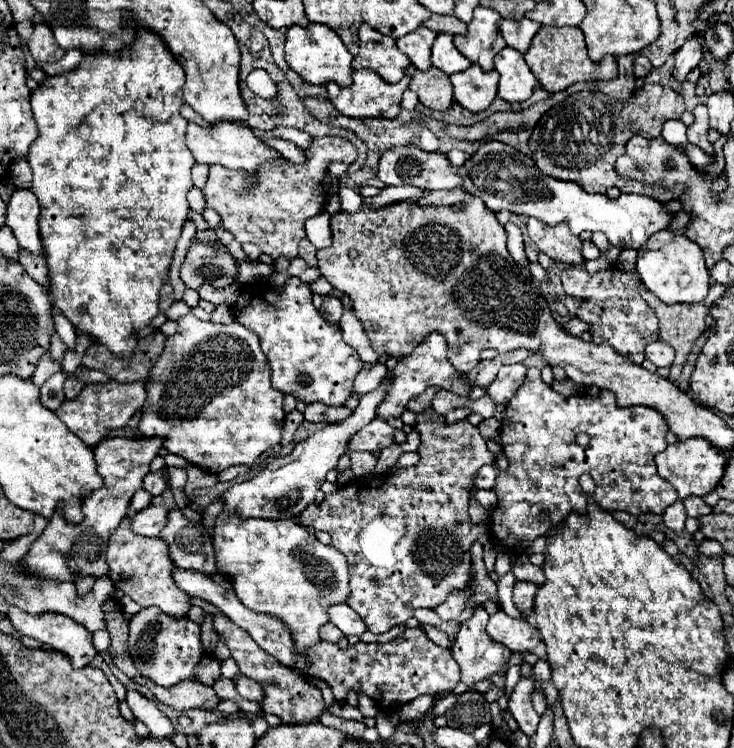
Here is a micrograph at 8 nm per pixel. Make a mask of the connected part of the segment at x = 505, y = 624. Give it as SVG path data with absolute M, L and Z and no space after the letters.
M498 610L490 622L488 622L488 634L510 648L512 652L532 652L542 640L538 630L528 622L526 614L520 614L520 618L510 618L506 612Z

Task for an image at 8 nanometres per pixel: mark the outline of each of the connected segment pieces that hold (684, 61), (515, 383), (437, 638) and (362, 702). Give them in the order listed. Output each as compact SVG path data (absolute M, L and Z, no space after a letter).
M700 34L692 36L692 40L686 40L684 46L674 54L676 62L674 62L674 70L672 76L678 84L682 84L688 76L690 70L694 70L698 66L698 62L702 60L702 40Z
M514 364L514 366L502 366L496 380L486 386L486 396L490 396L496 404L506 404L508 396L524 382L526 376L526 366L524 364Z
M422 624L422 628L430 634L430 638L434 638L434 642L436 642L438 646L442 646L442 648L450 648L450 638L448 638L444 632L440 632L438 628L428 626L428 624Z
M358 694L358 710L360 710L366 718L374 718L374 716L378 714L378 704L376 704L376 700L372 700L370 696Z

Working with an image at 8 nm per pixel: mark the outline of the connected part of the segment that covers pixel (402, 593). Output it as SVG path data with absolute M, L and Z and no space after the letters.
M426 410L418 414L416 428L422 440L418 448L420 462L416 466L388 476L356 478L352 484L326 496L322 504L310 504L298 518L304 526L328 532L332 536L332 546L346 556L350 566L348 606L360 614L368 630L374 634L384 634L390 628L404 624L412 618L416 608L436 608L450 592L466 586L470 578L470 546L476 540L468 516L470 488L476 482L478 470L484 464L496 462L496 456L488 450L478 428L466 420L446 424L444 416Z

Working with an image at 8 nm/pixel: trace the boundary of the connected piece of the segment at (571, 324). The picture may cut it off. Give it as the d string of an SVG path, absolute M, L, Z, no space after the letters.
M570 318L562 328L564 328L570 336L580 336L582 332L588 330L588 324L582 322L582 320L578 320L578 318Z

